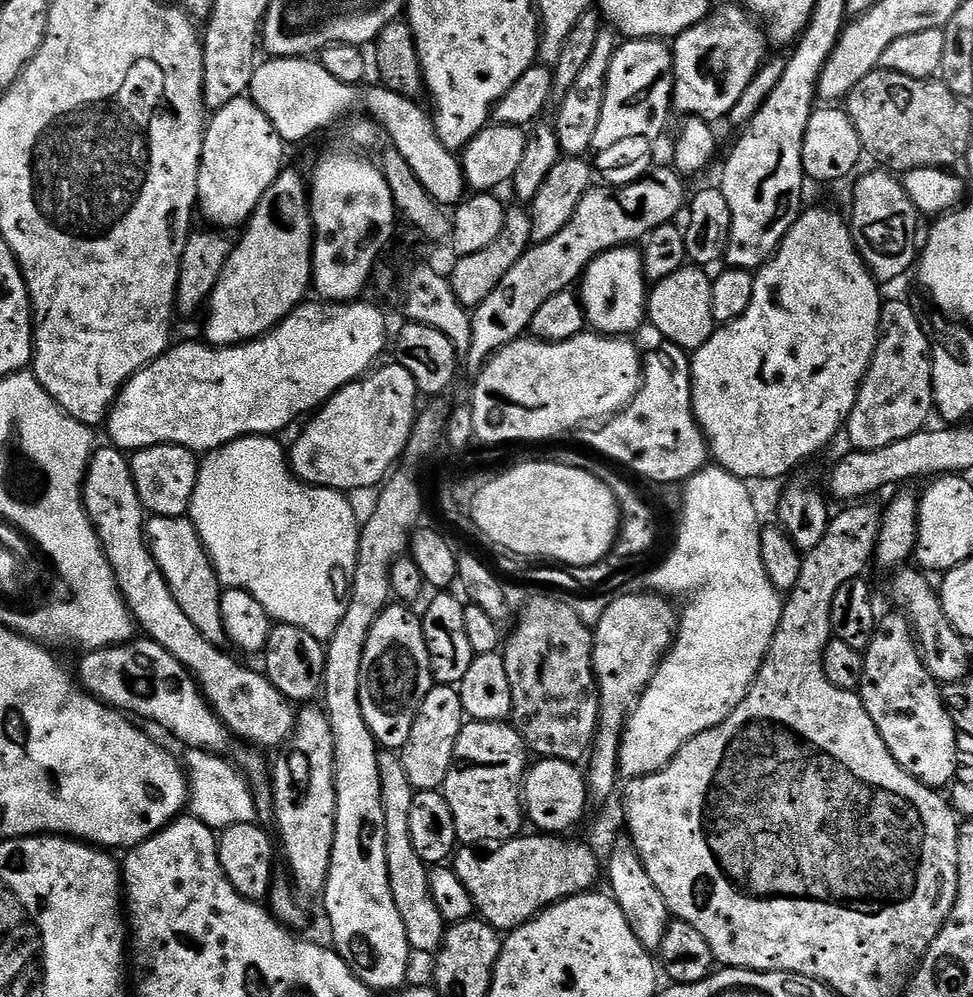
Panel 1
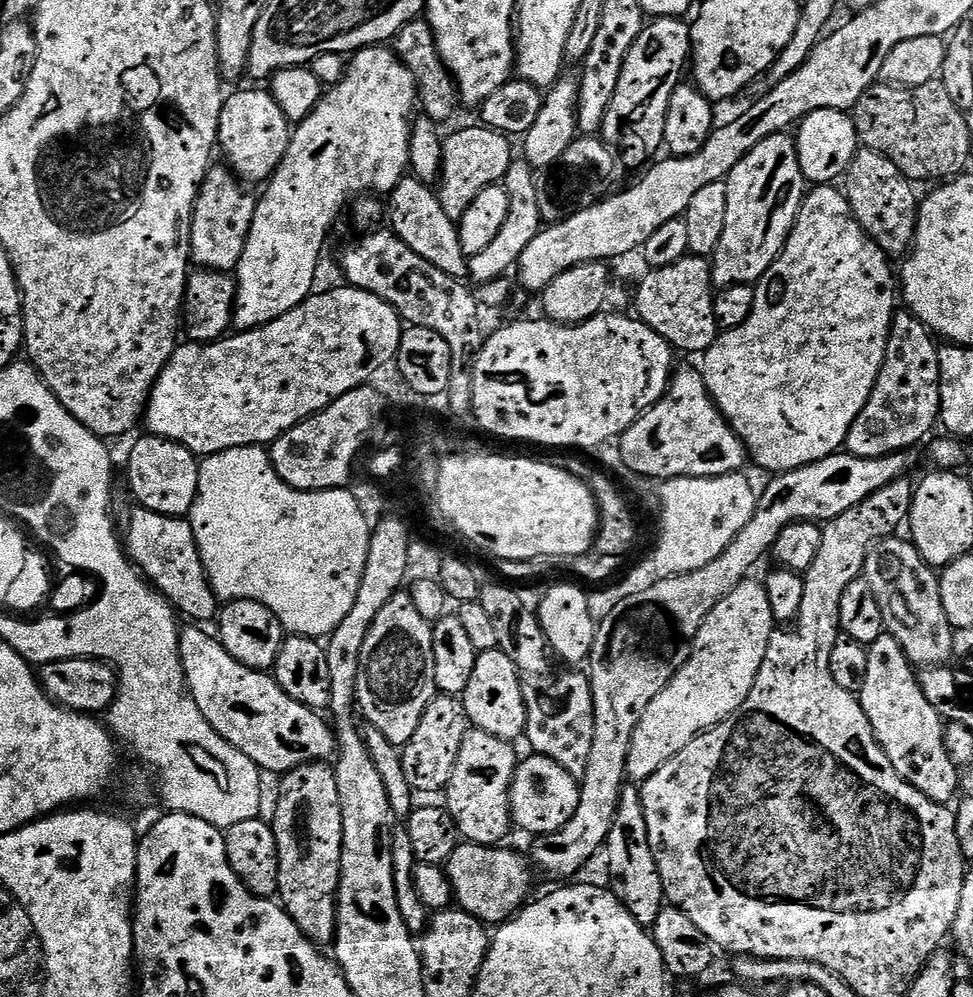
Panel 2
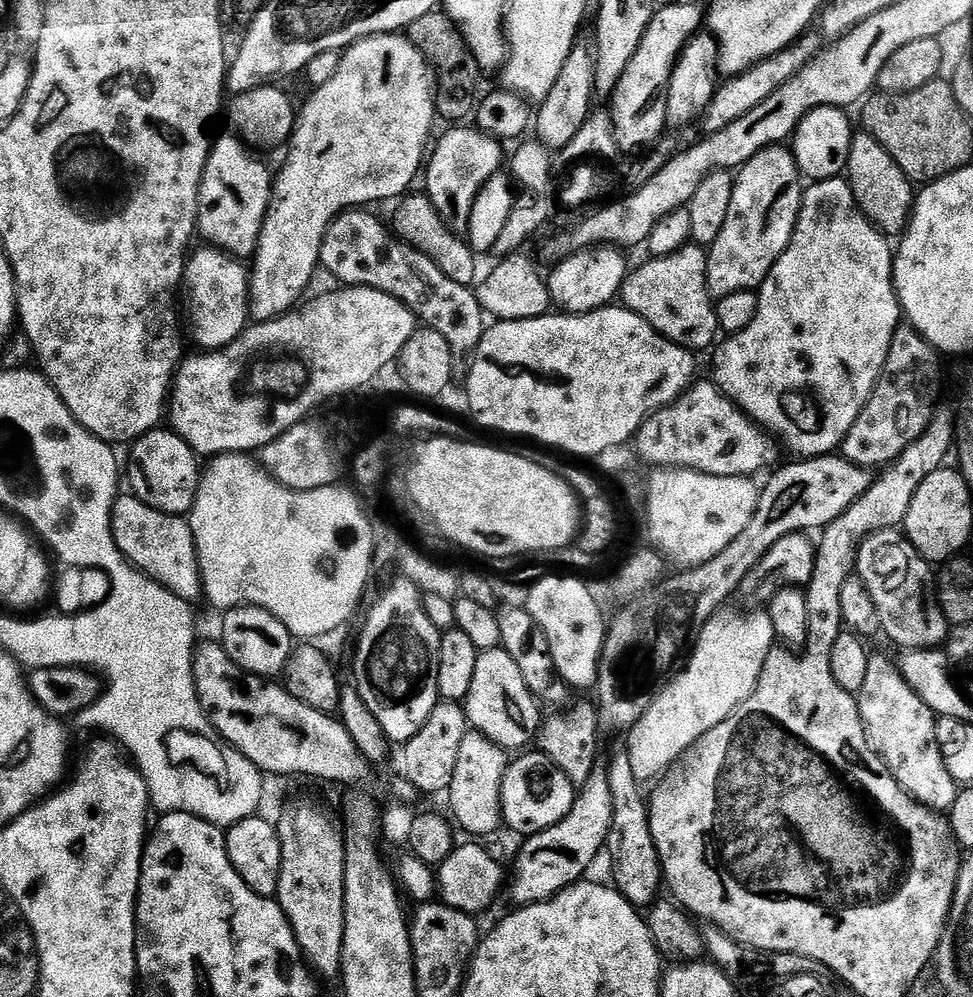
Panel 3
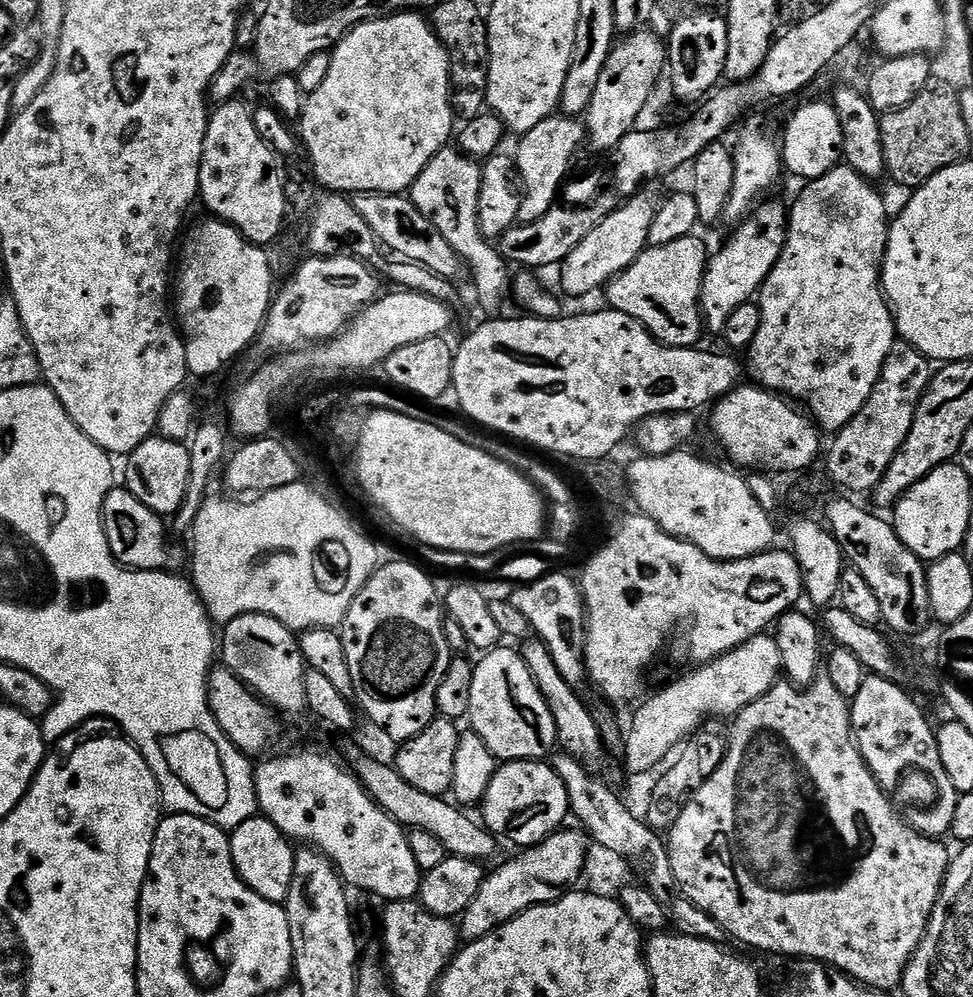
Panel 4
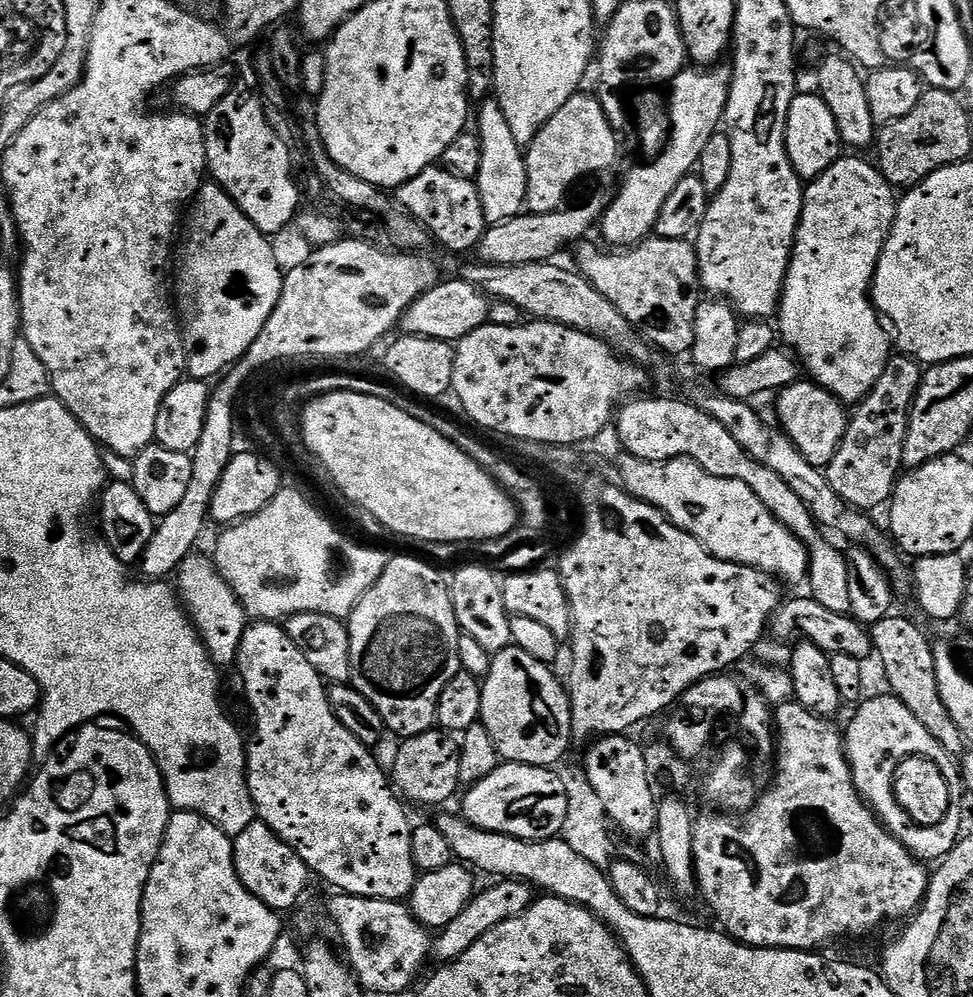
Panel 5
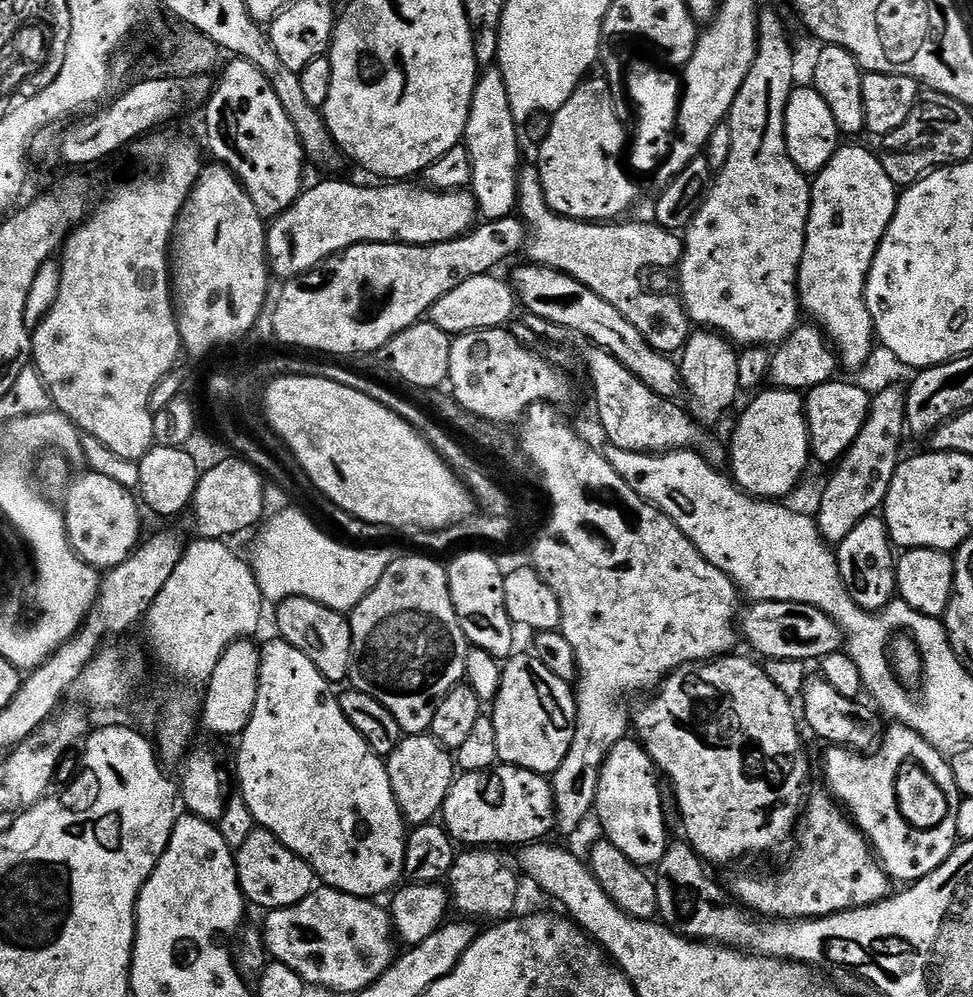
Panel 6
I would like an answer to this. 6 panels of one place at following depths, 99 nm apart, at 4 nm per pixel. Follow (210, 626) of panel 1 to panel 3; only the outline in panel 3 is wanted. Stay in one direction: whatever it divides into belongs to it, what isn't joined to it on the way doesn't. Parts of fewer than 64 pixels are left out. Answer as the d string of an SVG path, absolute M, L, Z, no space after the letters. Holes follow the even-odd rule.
M131 494L117 495L112 504L112 537L118 550L124 555L125 561L137 571L144 573L154 582L160 583L166 590L173 592L179 598L196 602L204 592L205 577L200 574L200 563L196 553L196 543L192 533L191 523L183 516L171 516L165 512L154 510L143 504L140 499Z

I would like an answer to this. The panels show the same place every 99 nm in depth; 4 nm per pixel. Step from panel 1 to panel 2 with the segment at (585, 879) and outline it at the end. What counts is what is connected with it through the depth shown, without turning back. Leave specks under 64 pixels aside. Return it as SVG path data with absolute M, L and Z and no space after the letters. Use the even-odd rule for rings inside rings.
M457 843L454 854L446 865L455 903L488 926L499 926L504 921L511 920L533 895L531 892L534 868L525 860L518 853L511 852L508 846Z

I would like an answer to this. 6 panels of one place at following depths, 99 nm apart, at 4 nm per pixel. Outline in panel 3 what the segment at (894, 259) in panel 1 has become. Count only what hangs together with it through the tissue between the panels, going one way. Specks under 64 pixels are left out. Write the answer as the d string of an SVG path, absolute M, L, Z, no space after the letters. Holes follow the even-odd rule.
M863 130L853 135L852 142L848 146L846 179L858 206L868 220L885 234L903 233L908 226L908 217L914 203L914 185L906 174L902 174L894 158L886 154L878 138Z

